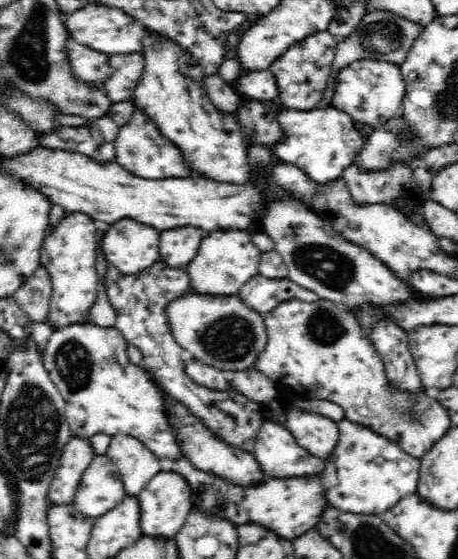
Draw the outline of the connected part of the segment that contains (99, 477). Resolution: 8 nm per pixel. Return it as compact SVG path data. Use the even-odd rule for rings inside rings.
M106 455L94 456L76 493L74 509L90 518L105 515L126 497L119 470Z

